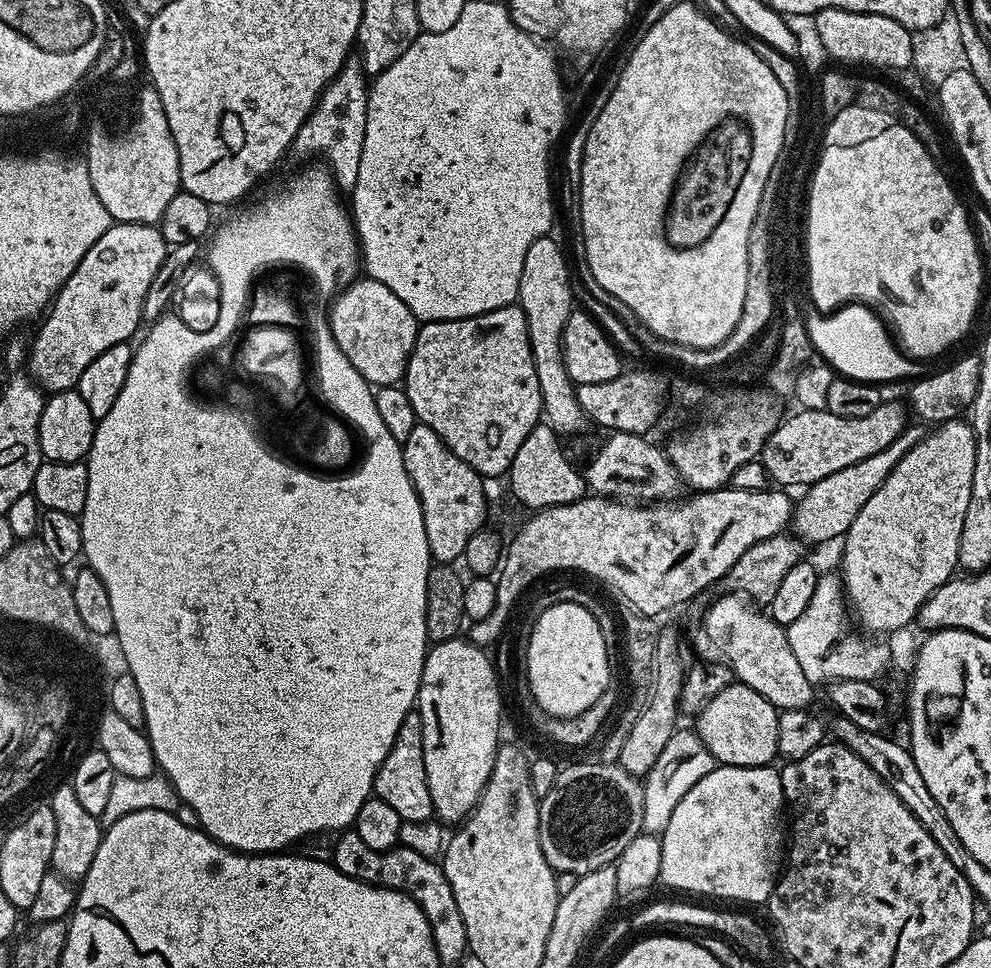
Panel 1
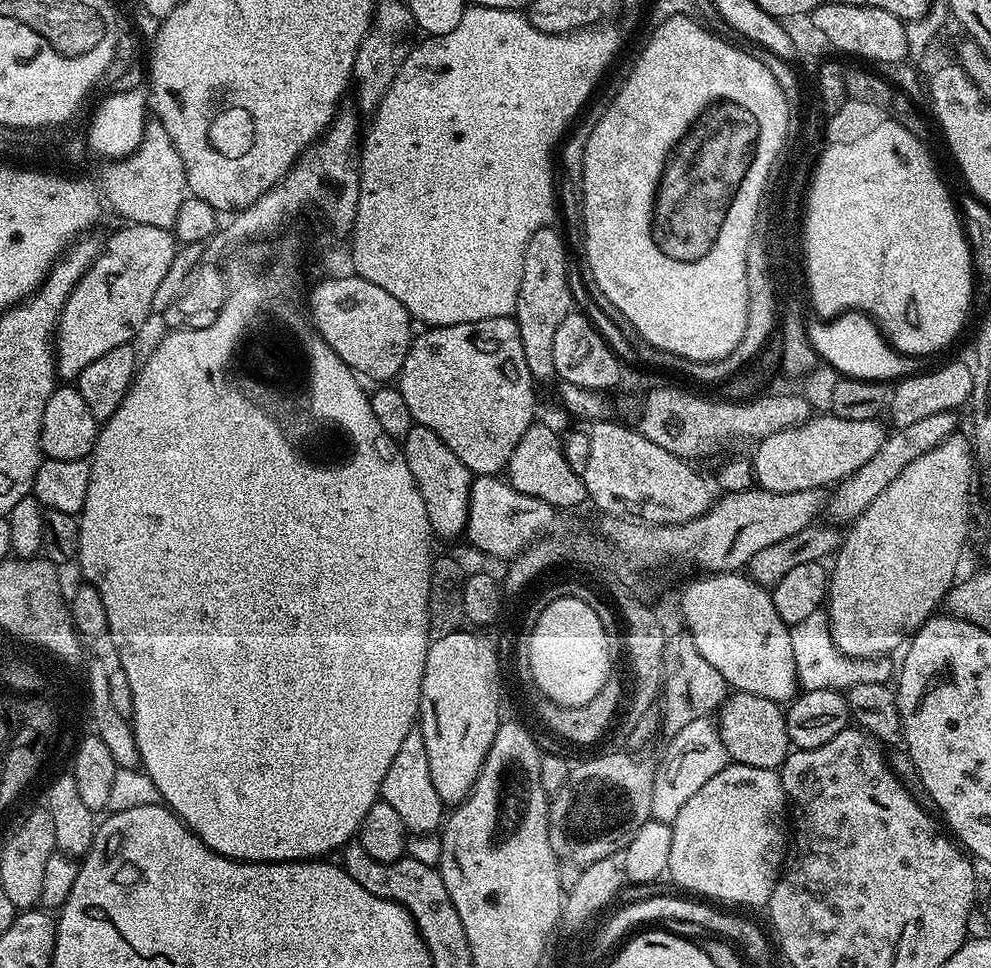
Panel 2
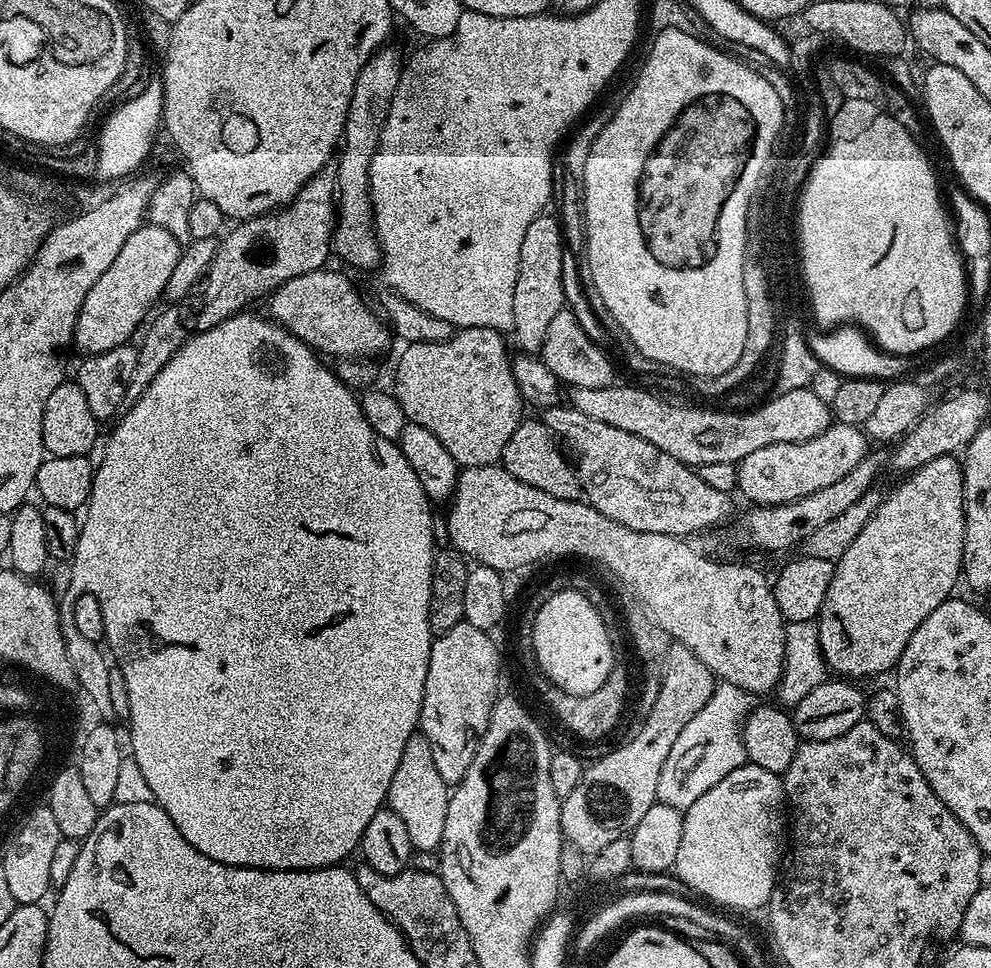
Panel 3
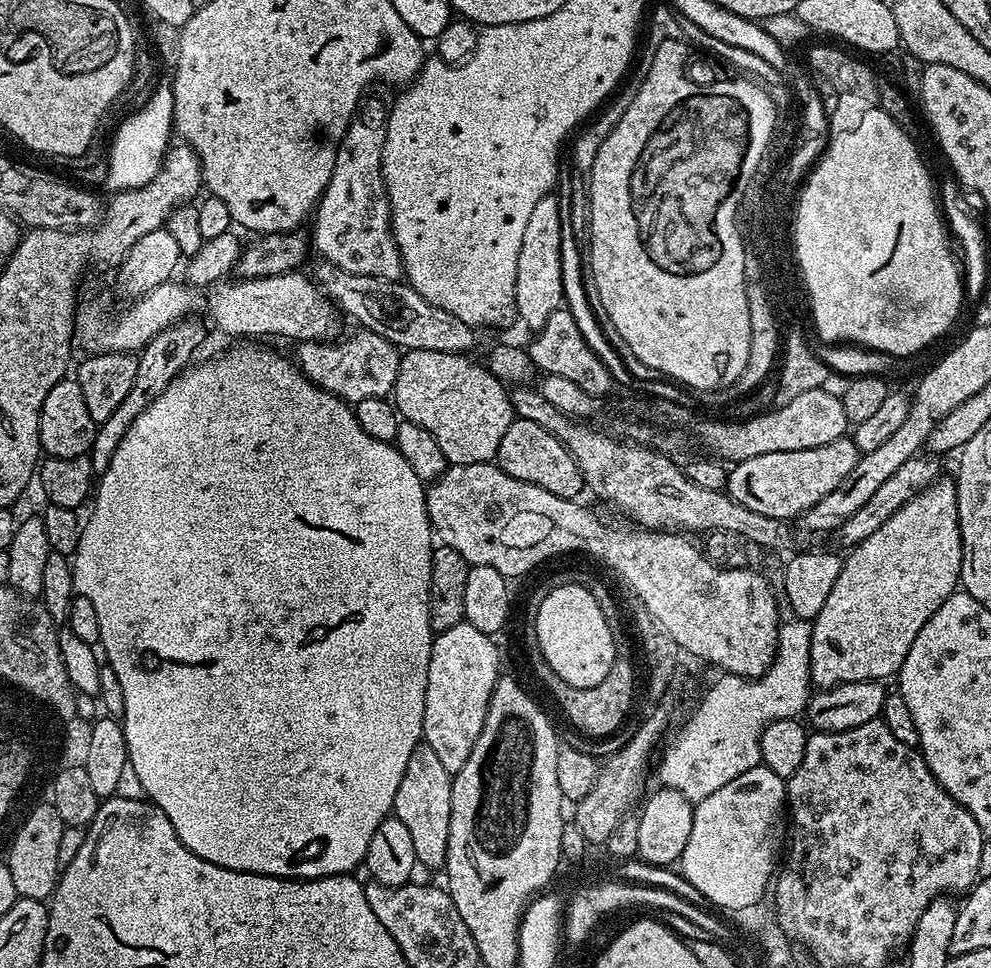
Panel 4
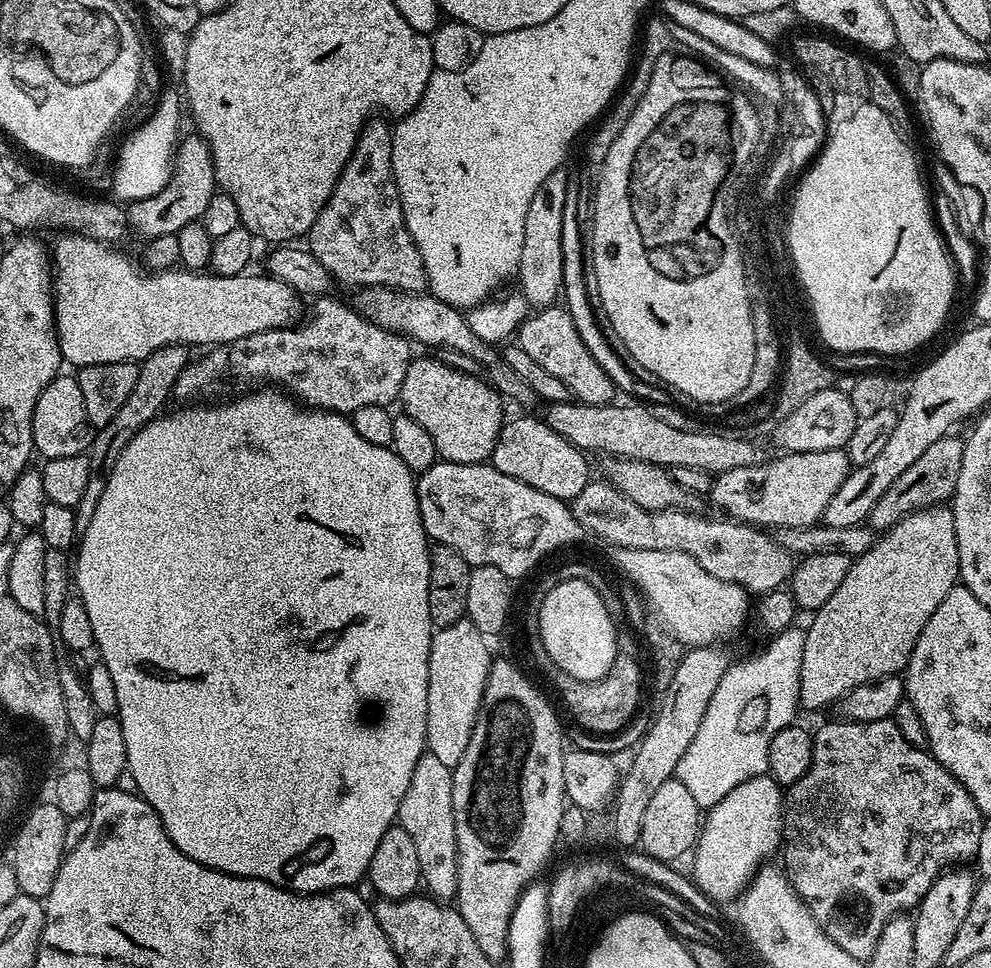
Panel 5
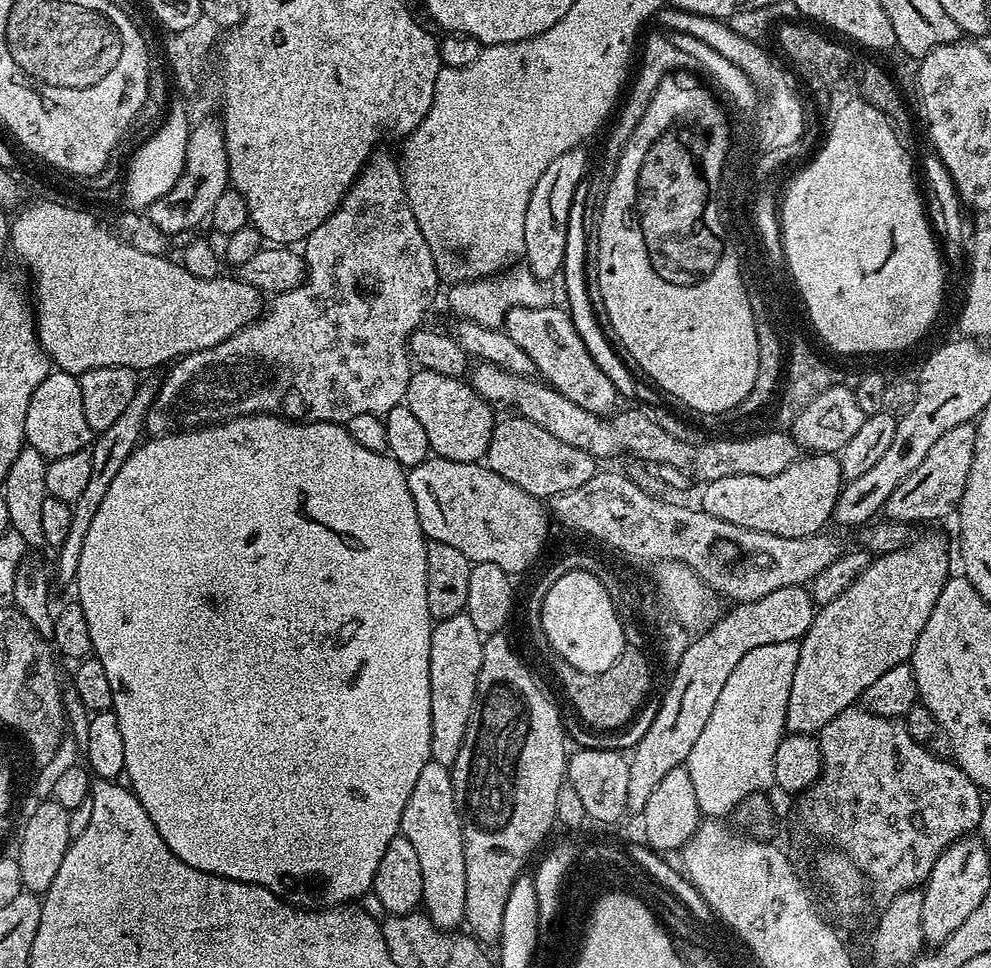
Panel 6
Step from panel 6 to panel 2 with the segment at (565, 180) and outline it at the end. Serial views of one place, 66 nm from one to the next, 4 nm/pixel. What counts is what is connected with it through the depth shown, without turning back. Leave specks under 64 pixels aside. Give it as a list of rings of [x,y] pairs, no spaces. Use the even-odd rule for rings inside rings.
[[[539,228],[530,238],[530,242],[526,242],[526,254],[522,262],[522,286],[518,286],[518,302],[514,313],[518,334],[522,334],[526,366],[530,366],[530,374],[540,382],[556,376],[554,334],[558,331],[562,318],[566,318],[566,314],[574,308],[570,286],[567,284],[570,259],[564,249],[566,240],[554,228]]]

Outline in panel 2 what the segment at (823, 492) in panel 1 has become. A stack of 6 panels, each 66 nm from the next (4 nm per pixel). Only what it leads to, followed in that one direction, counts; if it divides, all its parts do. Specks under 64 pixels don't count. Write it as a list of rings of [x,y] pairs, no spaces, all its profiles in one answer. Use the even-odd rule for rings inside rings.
[[[956,412],[926,414],[926,418],[911,423],[910,426],[895,429],[885,439],[878,454],[874,454],[874,458],[866,462],[866,466],[862,466],[852,476],[835,485],[826,505],[827,515],[832,515],[836,520],[856,521],[866,510],[866,506],[870,506],[870,502],[874,502],[874,498],[878,498],[878,494],[882,494],[882,490],[886,490],[886,486],[890,486],[890,482],[894,482],[894,478],[898,478],[898,474],[902,474],[902,470],[906,470],[906,466],[910,466],[914,458],[926,454],[926,450],[934,450],[934,446],[946,442],[946,438],[950,438],[957,431],[956,418]]]

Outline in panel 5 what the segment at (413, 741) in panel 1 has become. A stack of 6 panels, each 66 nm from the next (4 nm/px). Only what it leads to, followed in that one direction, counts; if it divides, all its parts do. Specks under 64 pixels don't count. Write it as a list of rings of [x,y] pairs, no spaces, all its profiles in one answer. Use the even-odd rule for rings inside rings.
[[[425,751],[414,766],[406,798],[400,803],[399,827],[410,834],[414,851],[418,853],[418,870],[427,895],[441,902],[455,901],[458,890],[458,834],[454,830],[454,798],[452,797],[452,769],[434,754]]]

